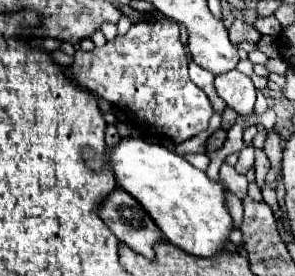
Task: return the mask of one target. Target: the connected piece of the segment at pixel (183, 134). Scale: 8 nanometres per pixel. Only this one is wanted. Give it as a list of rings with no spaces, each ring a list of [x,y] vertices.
[[[175,22],[131,24],[125,36],[117,36],[91,52],[77,50],[71,64],[73,80],[111,104],[125,110],[129,120],[143,130],[167,136],[181,144],[209,128],[213,106],[207,94],[197,88],[187,74],[187,54]]]

